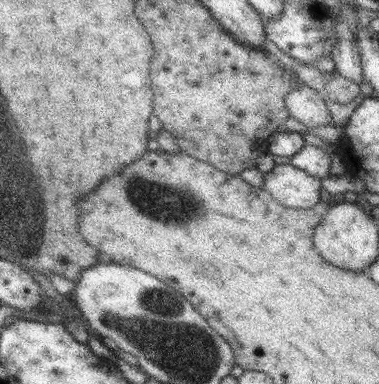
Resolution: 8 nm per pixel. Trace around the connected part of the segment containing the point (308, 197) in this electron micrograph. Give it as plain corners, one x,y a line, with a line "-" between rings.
288,163
274,164
270,171
263,173
262,180
263,189
286,207
303,210
320,201
322,180

